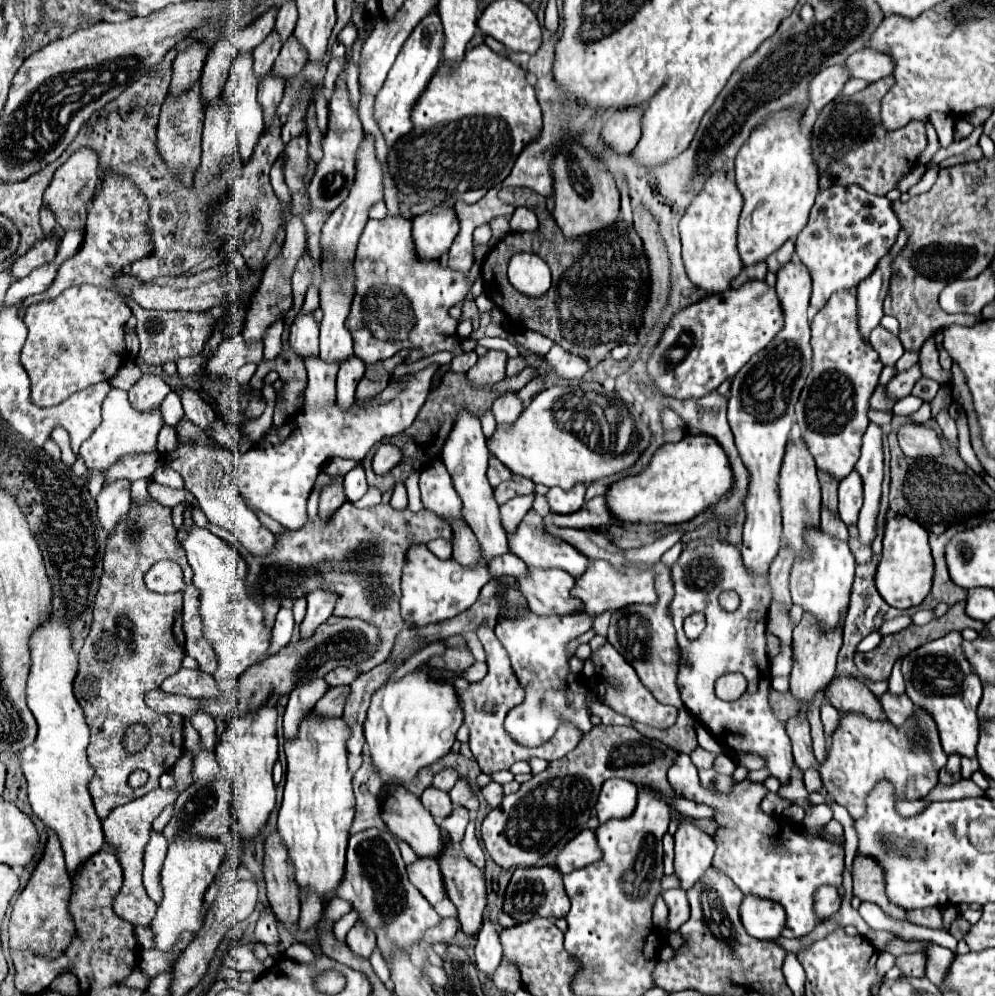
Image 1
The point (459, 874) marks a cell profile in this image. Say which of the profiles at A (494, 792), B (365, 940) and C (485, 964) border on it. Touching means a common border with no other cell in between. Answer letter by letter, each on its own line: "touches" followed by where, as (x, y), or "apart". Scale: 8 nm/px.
A: apart
B: apart
C: touches (480, 927)

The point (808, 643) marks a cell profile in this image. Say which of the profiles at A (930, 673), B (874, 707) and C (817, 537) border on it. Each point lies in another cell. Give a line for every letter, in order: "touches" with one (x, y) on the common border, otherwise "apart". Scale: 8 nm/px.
A: apart
B: touches (829, 682)
C: touches (819, 626)

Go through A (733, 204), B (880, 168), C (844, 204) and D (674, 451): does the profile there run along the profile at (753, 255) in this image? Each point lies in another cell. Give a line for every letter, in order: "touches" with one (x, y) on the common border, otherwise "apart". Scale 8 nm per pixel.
A: touches (737, 223)
B: touches (814, 162)
C: touches (808, 215)
D: apart

